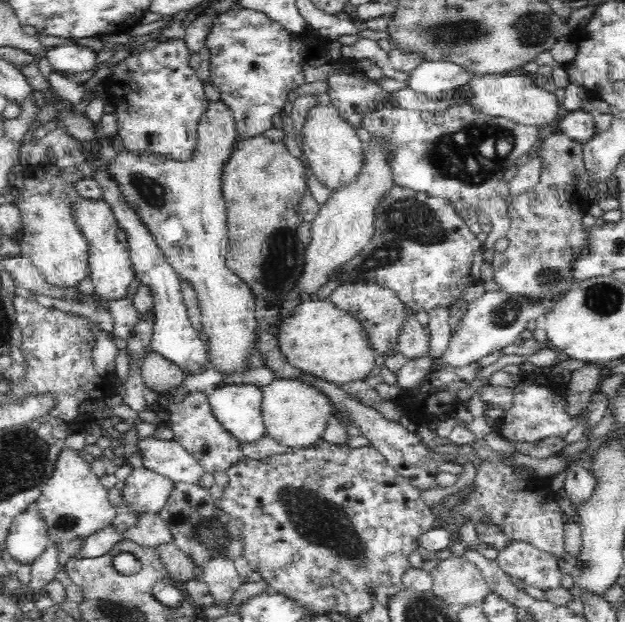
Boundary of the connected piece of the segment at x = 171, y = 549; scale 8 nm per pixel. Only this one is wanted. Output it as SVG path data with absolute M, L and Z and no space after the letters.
M175 542L159 545L158 548L161 550L162 559L173 575L173 579L176 579L181 586L192 579L201 580L202 564L196 563L193 556L182 551Z

